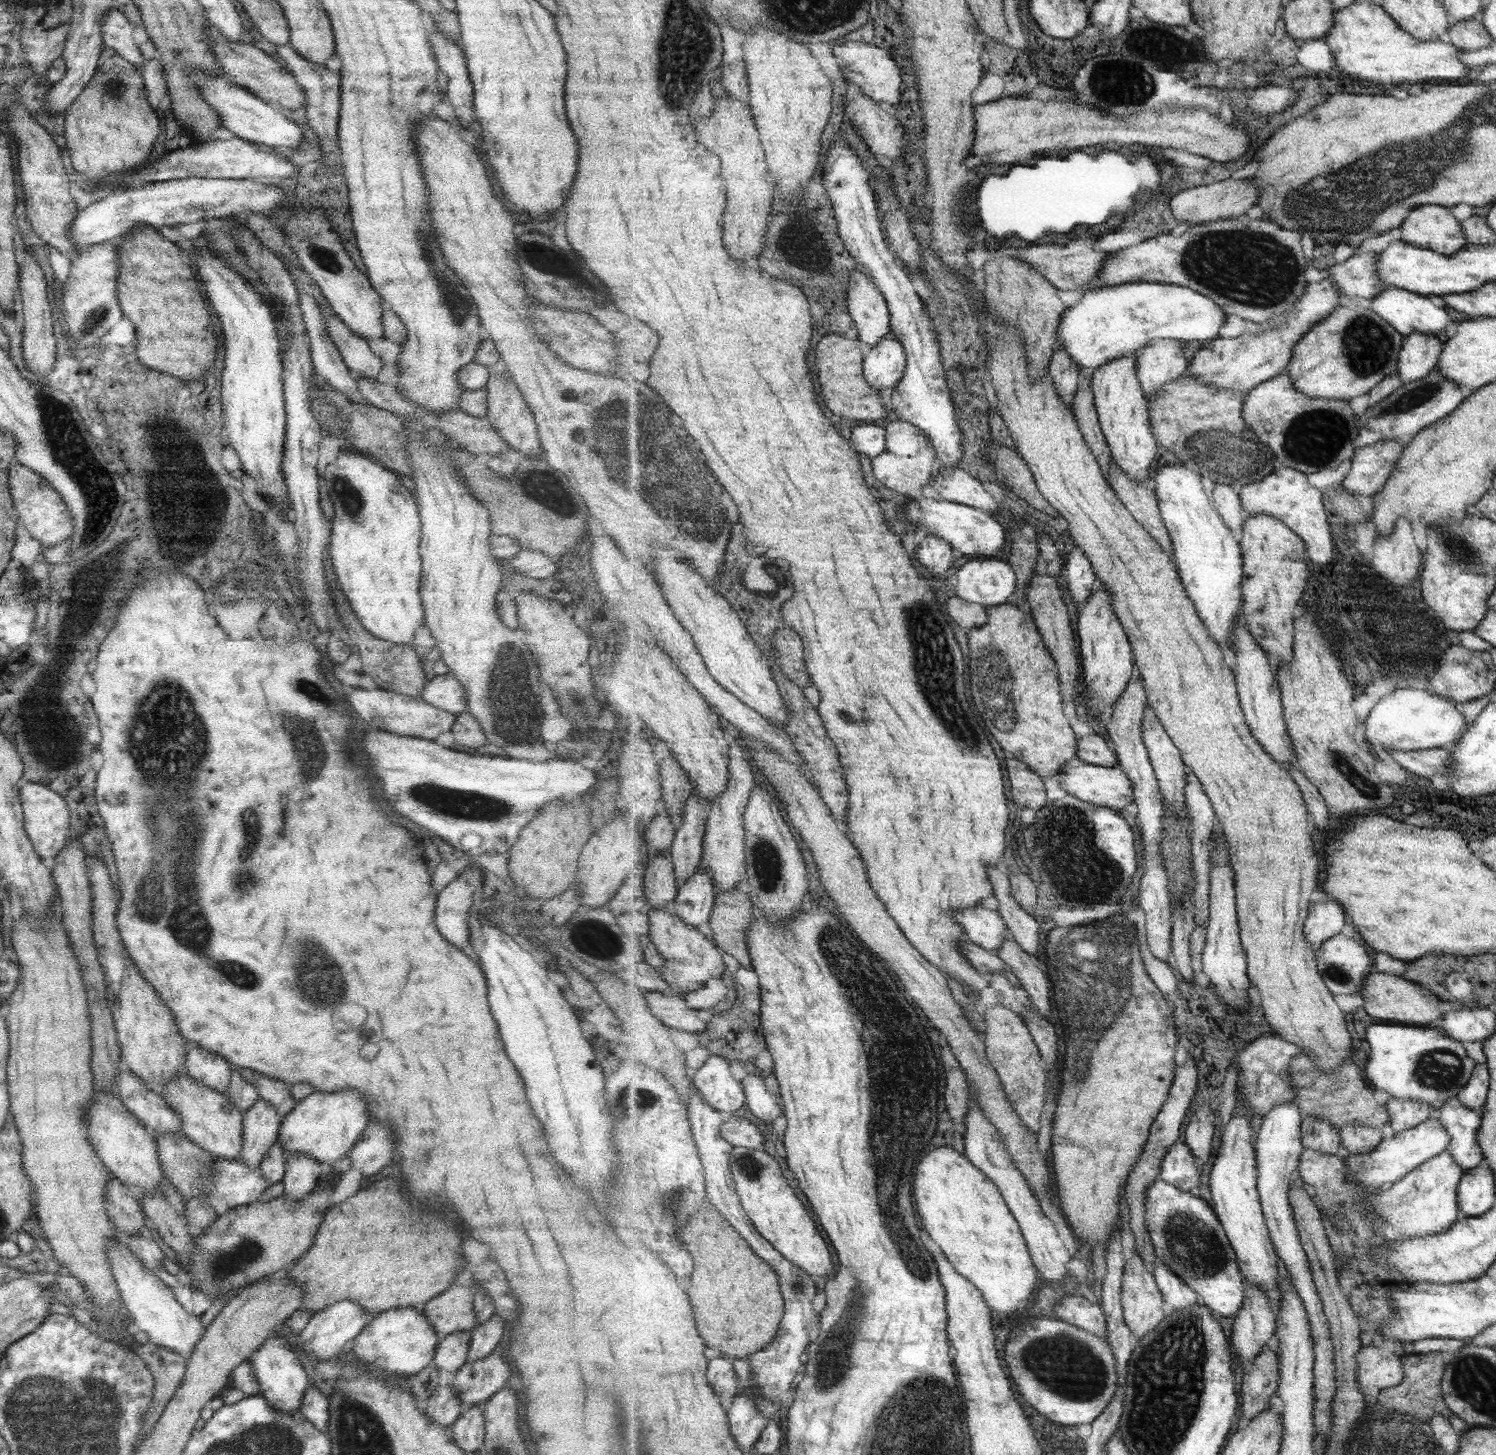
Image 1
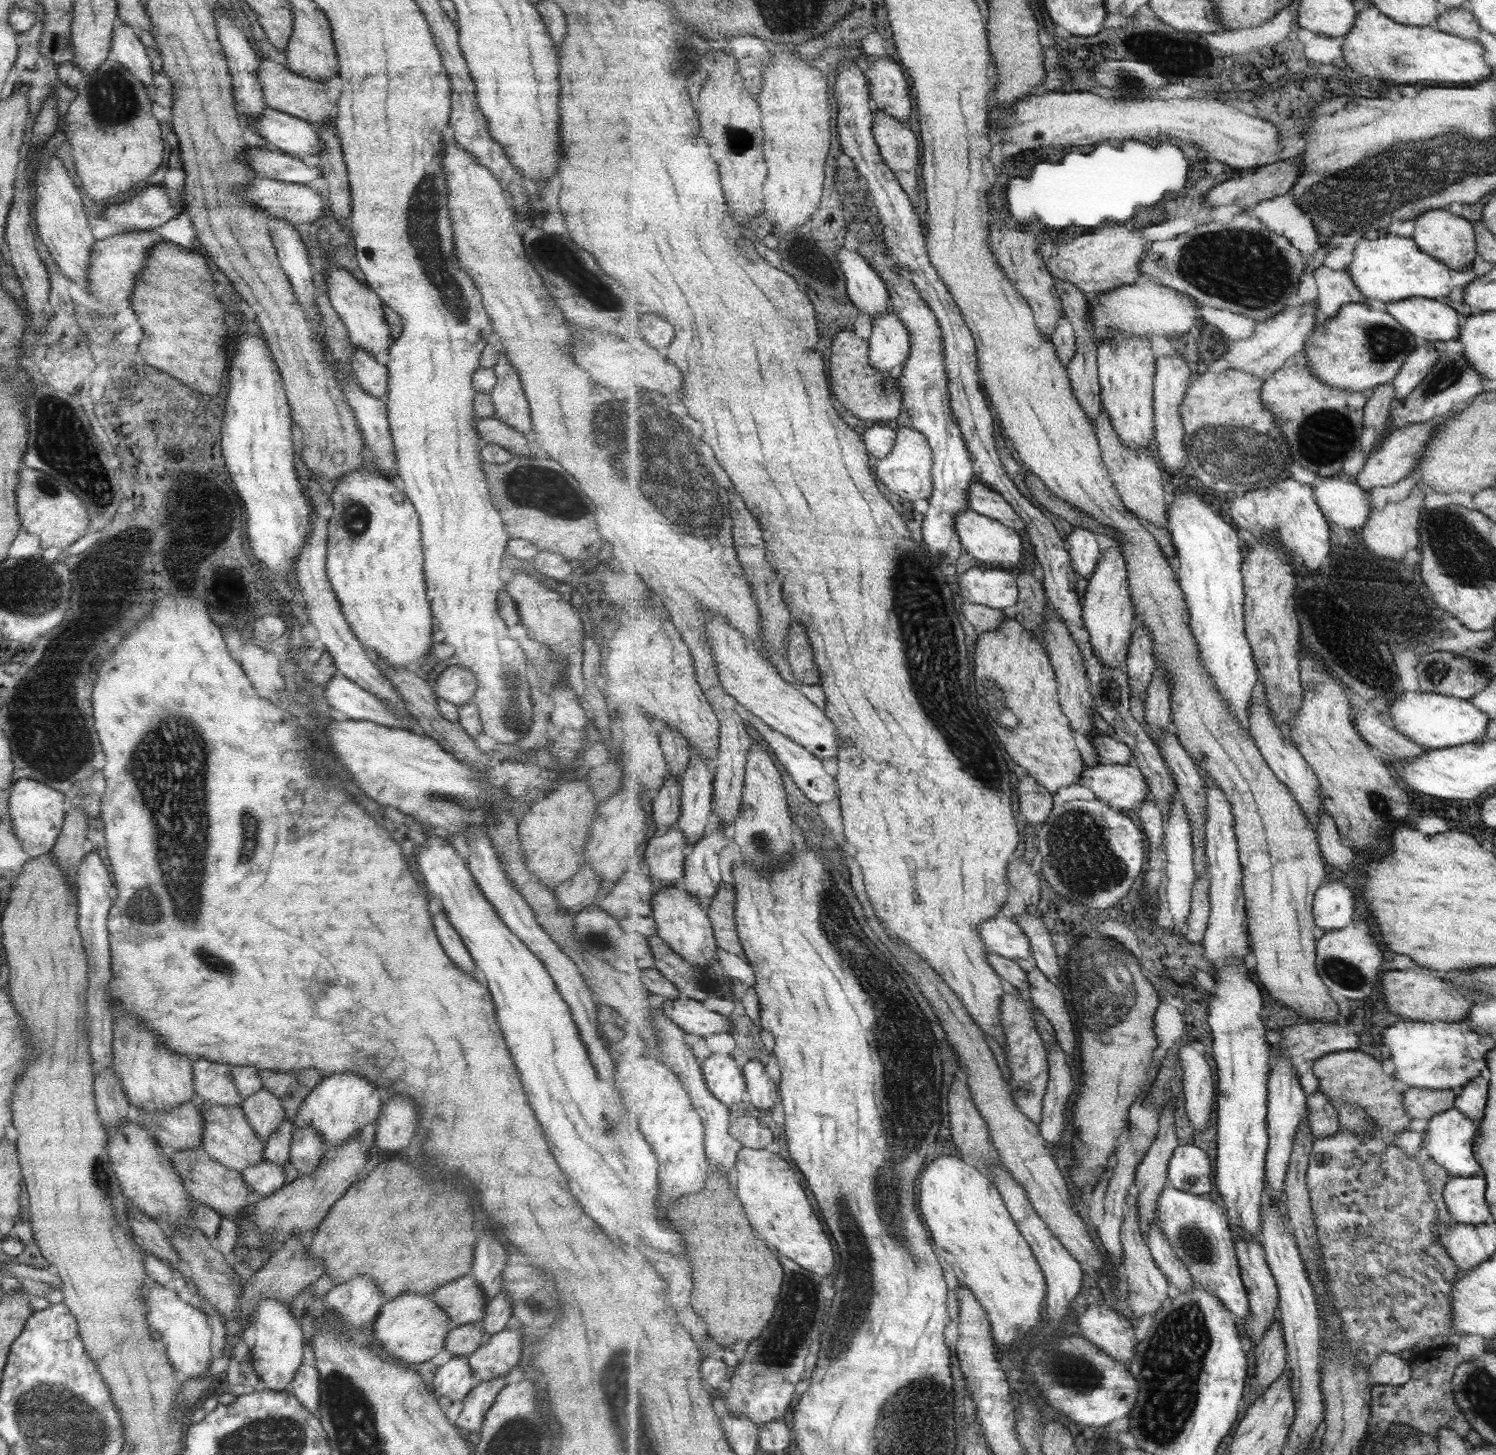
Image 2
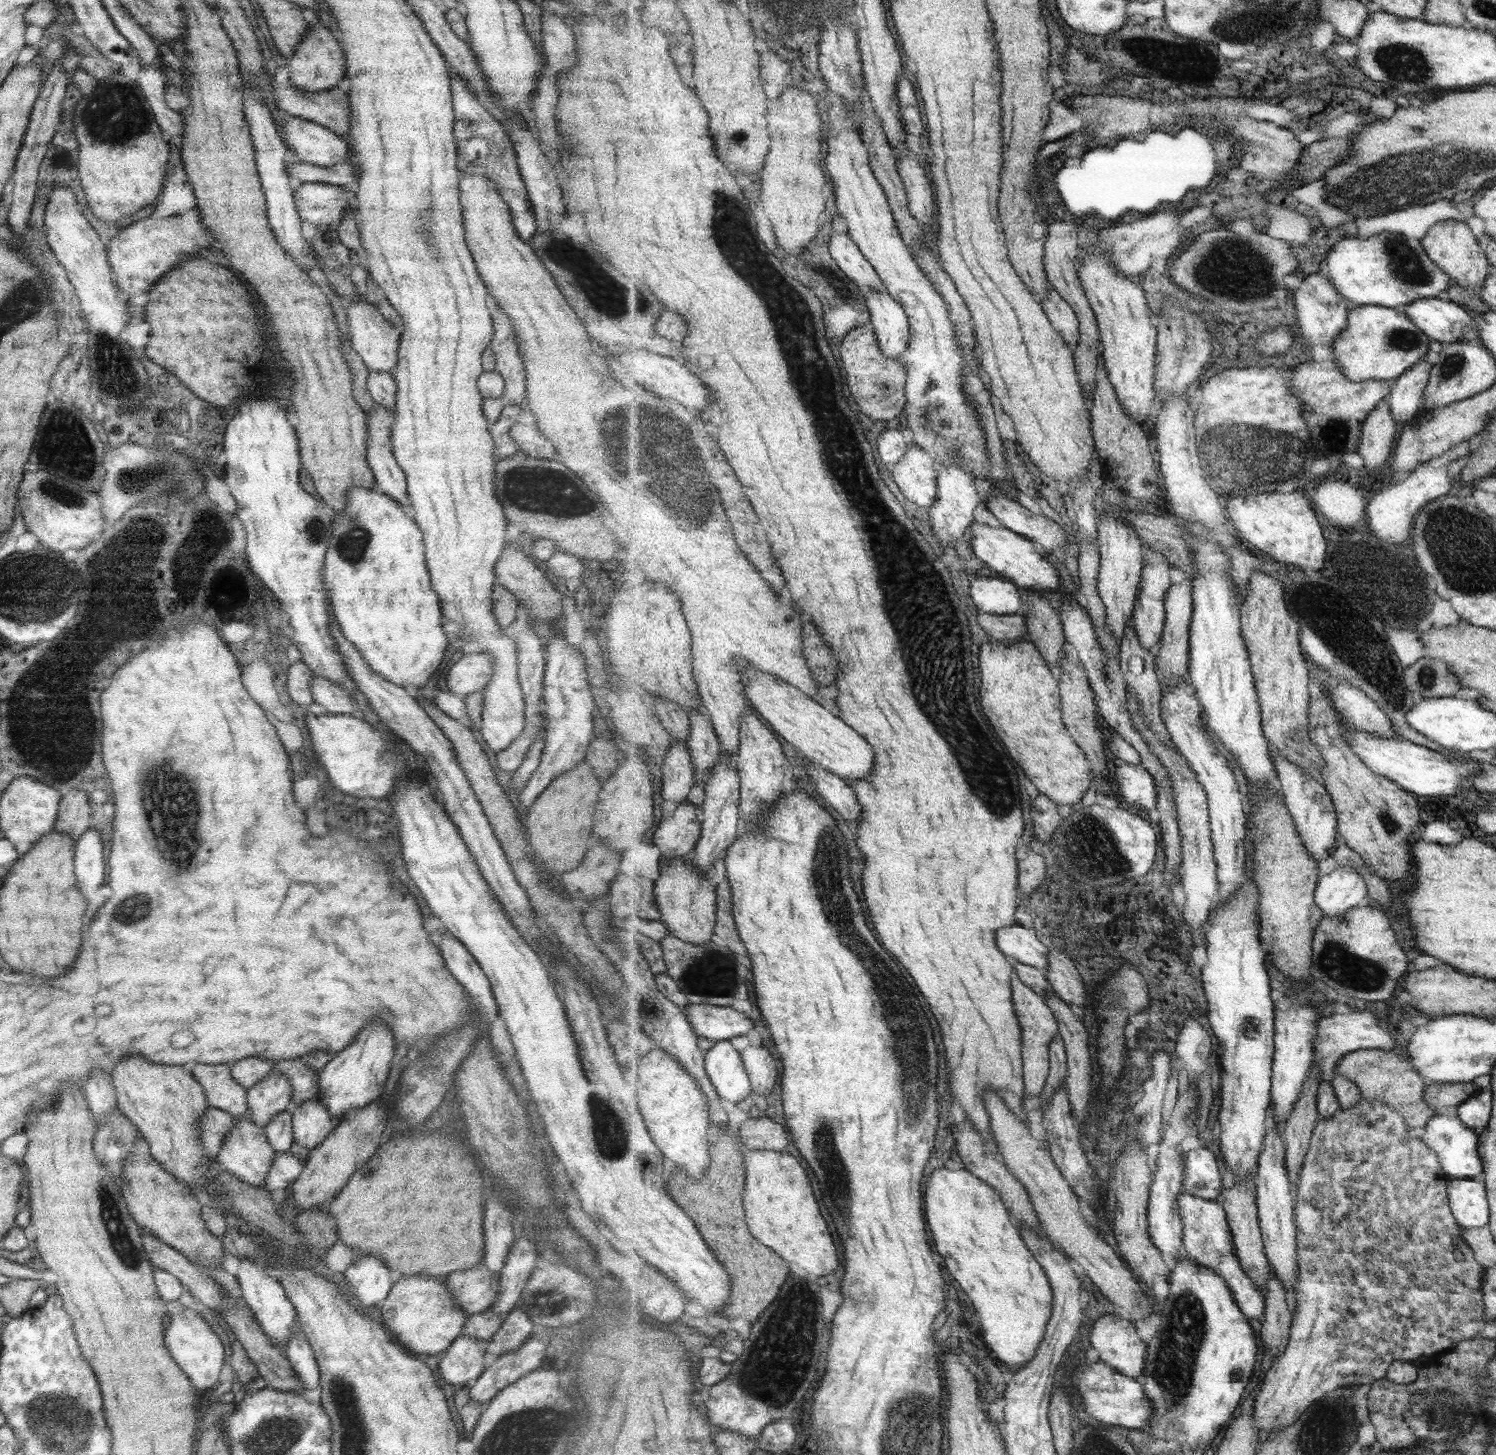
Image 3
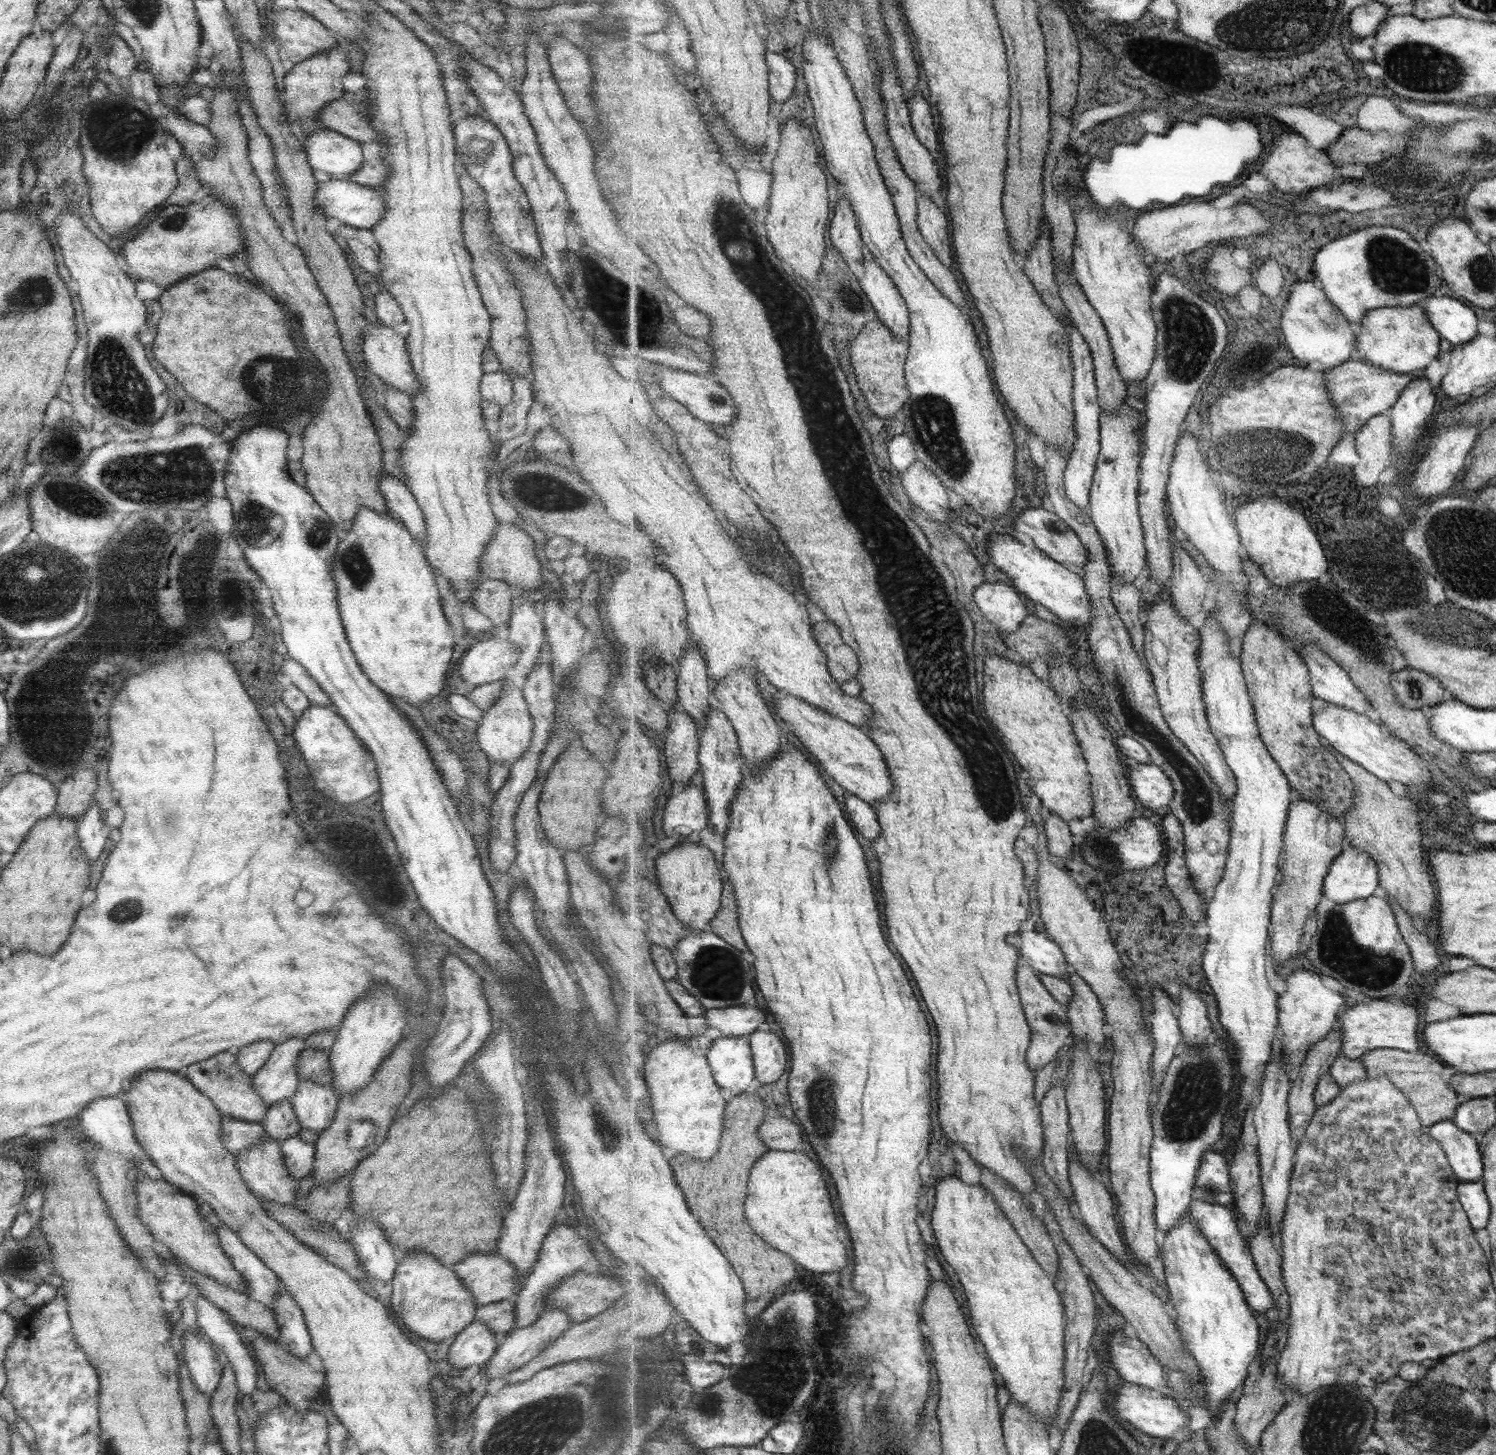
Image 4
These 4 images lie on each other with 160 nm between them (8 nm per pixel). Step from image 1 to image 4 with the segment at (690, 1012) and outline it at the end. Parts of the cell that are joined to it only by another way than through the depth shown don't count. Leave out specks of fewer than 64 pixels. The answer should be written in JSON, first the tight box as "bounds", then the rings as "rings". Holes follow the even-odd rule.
{"bounds":[704,1006,765,1037],"rings":[[[730,1006],[729,1008],[710,1008],[704,1018],[708,1026],[718,1029],[721,1037],[752,1035],[765,1023],[765,1012],[755,1006]]]}

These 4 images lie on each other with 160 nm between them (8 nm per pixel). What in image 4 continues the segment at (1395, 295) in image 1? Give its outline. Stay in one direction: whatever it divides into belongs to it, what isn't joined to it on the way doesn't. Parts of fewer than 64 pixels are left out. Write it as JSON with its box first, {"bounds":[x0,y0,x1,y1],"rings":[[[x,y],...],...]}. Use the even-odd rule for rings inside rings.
{"bounds":[1424,295,1479,346],"rings":[[[1432,295],[1424,307],[1432,325],[1440,331],[1442,338],[1453,346],[1465,344],[1479,335],[1477,332],[1479,316],[1464,304],[1461,298],[1449,296],[1438,298]]]}

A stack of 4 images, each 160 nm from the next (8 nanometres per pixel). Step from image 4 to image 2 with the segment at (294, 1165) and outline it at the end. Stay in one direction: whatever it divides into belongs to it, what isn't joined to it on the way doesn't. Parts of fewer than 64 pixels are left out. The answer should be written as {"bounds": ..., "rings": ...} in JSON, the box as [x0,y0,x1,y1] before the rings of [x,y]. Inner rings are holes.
{"bounds":[240,1162,285,1201],"rings":[[[261,1162],[240,1172],[241,1180],[250,1190],[251,1201],[267,1198],[284,1185],[285,1173],[283,1167]]]}

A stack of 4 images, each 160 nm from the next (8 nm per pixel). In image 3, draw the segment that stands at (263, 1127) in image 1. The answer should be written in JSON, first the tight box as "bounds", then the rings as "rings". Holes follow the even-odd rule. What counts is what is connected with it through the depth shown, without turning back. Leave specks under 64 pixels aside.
{"bounds":[246,1072,291,1127],"rings":[[[270,1072],[257,1084],[246,1090],[246,1109],[250,1121],[263,1127],[271,1117],[290,1107],[291,1086],[283,1074]]]}

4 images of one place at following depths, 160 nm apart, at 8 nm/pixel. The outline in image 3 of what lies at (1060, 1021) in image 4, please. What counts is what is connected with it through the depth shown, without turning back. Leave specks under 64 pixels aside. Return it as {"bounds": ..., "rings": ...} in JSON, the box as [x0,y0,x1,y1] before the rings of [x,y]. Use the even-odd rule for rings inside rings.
{"bounds":[1012,977,1060,1097],"rings":[[[1012,977],[1013,1002],[1017,1017],[1024,1028],[1023,1055],[1024,1055],[1024,1083],[1025,1095],[1040,1097],[1044,1093],[1050,1075],[1050,1046],[1053,1038],[1060,1033],[1060,1024],[1051,1006],[1044,996],[1025,985],[1021,978]]]}

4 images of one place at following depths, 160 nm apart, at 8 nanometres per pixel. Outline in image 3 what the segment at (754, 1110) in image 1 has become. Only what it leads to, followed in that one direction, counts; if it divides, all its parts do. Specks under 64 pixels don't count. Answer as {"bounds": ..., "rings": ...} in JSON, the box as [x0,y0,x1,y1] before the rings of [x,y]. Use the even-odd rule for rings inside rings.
{"bounds":[742,1045,782,1097],"rings":[[[750,1045],[742,1052],[745,1068],[752,1079],[752,1089],[757,1095],[765,1097],[773,1094],[777,1087],[782,1062],[779,1062],[769,1050],[761,1045]]]}

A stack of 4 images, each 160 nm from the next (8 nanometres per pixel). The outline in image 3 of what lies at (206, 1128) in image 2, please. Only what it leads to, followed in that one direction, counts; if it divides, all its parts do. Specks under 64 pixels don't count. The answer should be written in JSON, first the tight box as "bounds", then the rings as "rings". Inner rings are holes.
{"bounds":[214,1117,274,1188],"rings":[[[232,1117],[232,1125],[224,1134],[214,1158],[217,1166],[237,1177],[241,1182],[264,1188],[264,1178],[274,1154],[274,1149],[265,1138],[263,1127],[253,1124],[250,1119]]]}

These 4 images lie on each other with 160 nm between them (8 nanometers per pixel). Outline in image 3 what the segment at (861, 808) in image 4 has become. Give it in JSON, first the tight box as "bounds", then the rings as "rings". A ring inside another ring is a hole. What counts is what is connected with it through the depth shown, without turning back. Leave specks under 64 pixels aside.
{"bounds":[736,657,876,824],"rings":[[[737,657],[736,665],[740,666],[740,672],[744,674],[744,693],[749,706],[753,707],[777,734],[781,734],[810,760],[811,763],[805,767],[806,774],[826,804],[838,811],[847,822],[858,824],[863,810],[859,806],[852,784],[865,780],[876,765],[873,748],[863,738],[864,735],[859,734],[843,718],[833,714],[828,707],[816,702],[796,686],[752,667],[749,659]]]}

